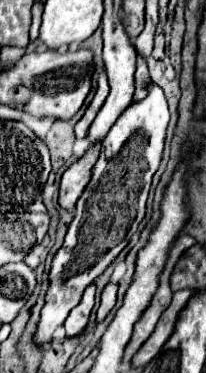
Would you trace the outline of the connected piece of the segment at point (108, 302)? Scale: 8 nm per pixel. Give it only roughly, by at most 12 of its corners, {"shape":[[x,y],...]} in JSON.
{"shape":[[108,282],[102,290],[102,302],[96,314],[98,322],[116,304],[118,284]]}

